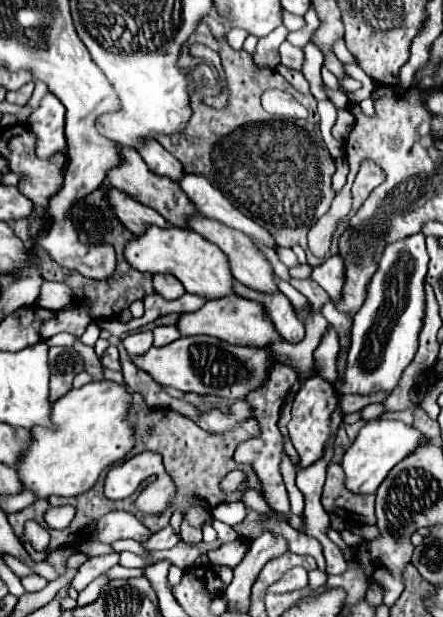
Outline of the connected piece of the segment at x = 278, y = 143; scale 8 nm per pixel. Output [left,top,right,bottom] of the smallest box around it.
[157,22,335,266]

